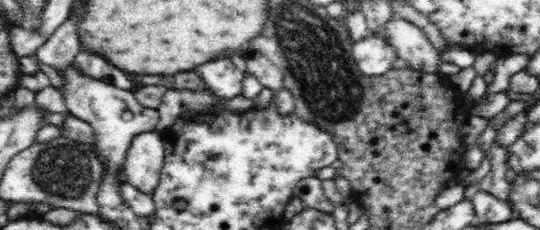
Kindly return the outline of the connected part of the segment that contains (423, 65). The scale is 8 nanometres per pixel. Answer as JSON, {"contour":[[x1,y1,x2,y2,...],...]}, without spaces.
{"contour":[[394,16,387,22,385,32,388,43,395,48,398,57,405,61,408,69,440,75,439,69,443,62,422,29]]}

